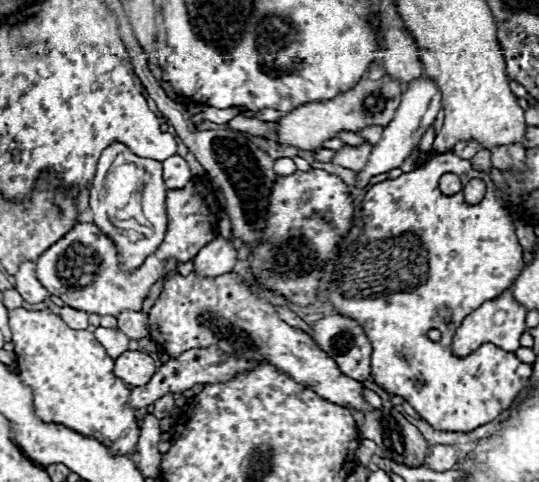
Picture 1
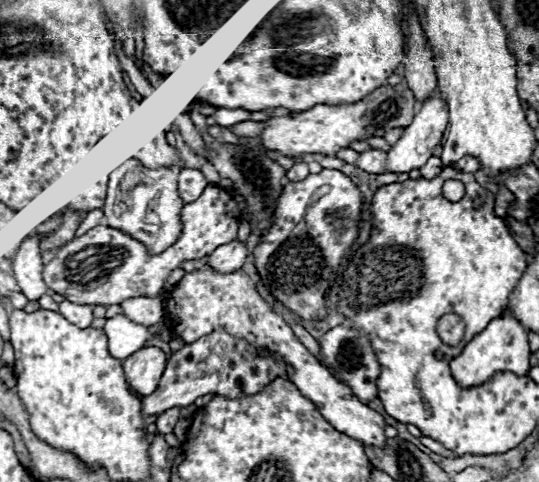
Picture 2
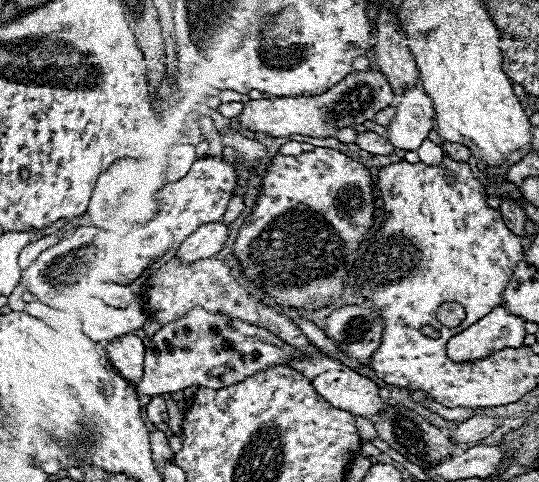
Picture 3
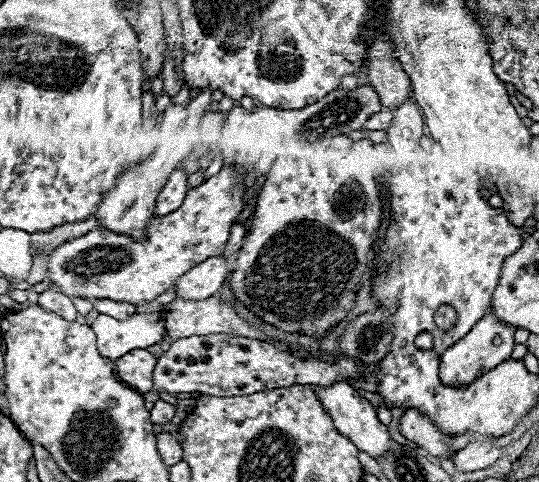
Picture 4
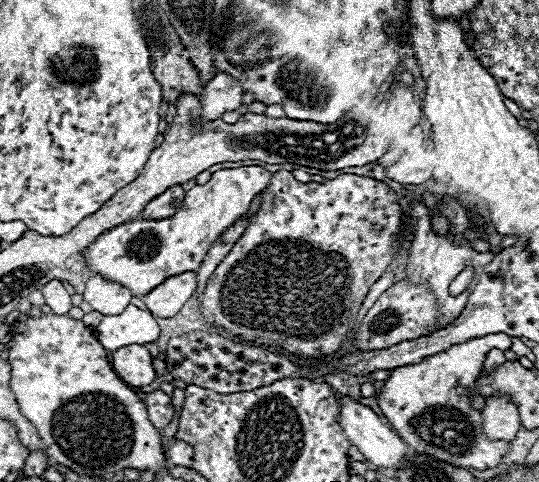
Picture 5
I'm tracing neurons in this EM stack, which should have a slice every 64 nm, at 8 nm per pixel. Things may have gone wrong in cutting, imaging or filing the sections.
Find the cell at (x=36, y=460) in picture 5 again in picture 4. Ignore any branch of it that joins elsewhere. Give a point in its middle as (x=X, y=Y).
(x=49, y=472)

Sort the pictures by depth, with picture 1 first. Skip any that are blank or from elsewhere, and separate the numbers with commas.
1, 2, 3, 4, 5

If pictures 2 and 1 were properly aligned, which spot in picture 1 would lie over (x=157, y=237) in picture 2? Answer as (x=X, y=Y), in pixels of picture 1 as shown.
(x=137, y=238)

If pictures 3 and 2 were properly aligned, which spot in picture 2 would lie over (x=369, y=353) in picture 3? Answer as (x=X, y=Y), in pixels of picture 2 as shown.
(x=372, y=379)

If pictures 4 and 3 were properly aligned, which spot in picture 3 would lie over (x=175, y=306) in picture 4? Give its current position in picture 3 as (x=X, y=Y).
(x=163, y=278)

